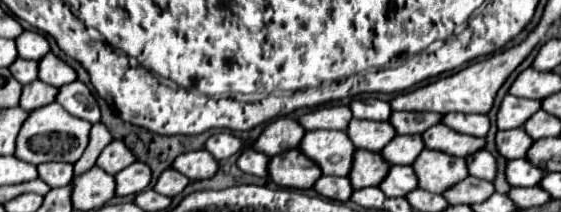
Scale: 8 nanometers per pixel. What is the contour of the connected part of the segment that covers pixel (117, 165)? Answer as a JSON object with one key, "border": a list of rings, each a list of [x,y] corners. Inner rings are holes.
{"border":[[[111,141],[97,159],[97,167],[101,167],[109,175],[117,175],[131,163],[135,163],[135,157],[125,145],[121,145],[121,141]]]}

